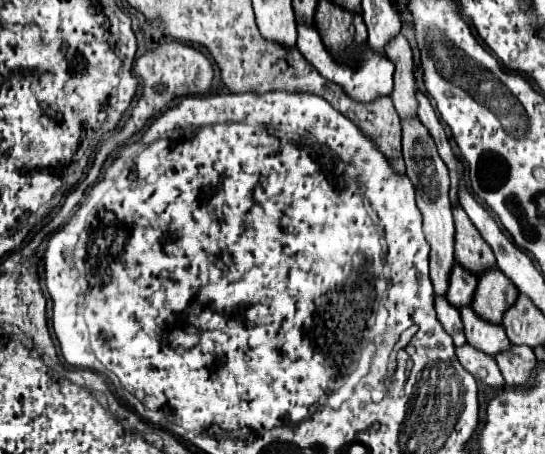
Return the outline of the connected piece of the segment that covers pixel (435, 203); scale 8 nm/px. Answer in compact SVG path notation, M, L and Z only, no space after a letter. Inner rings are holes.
M415 117L401 119L403 127L403 159L407 165L407 175L415 185L417 191L417 207L423 215L423 231L427 243L431 245L429 265L431 265L431 281L435 293L447 293L447 273L451 273L451 265L455 263L453 257L453 215L451 215L451 201L449 201L449 171L443 159L437 153L437 145L431 139L429 129Z

